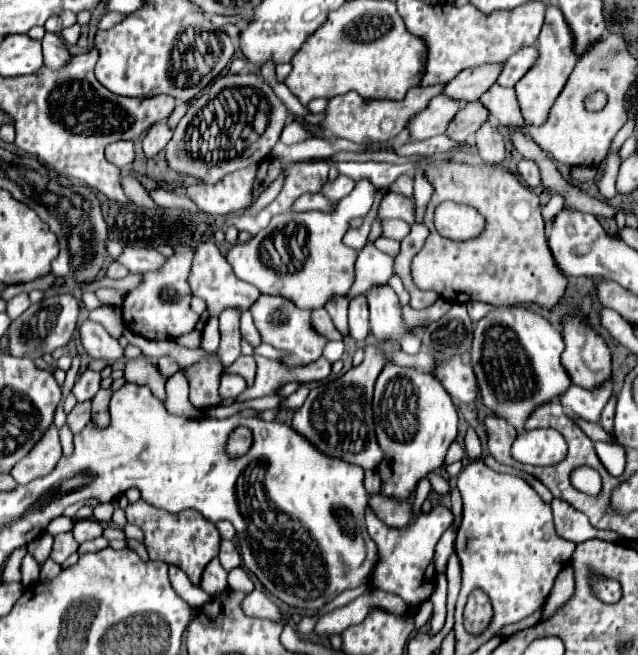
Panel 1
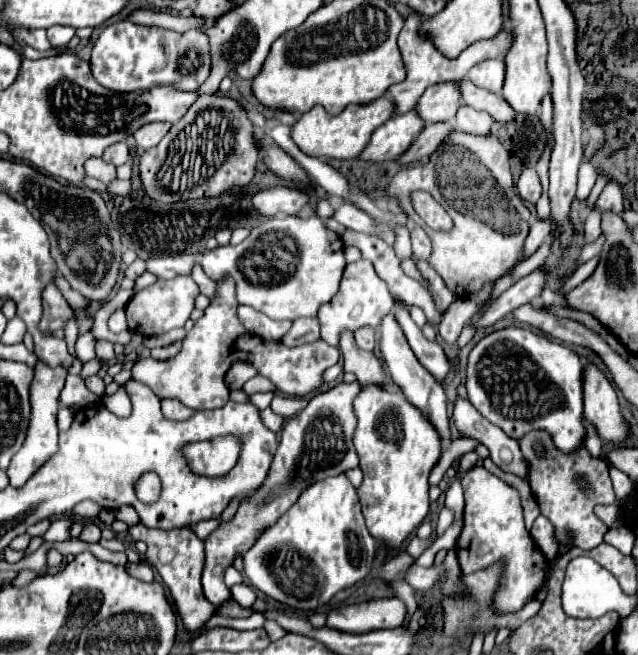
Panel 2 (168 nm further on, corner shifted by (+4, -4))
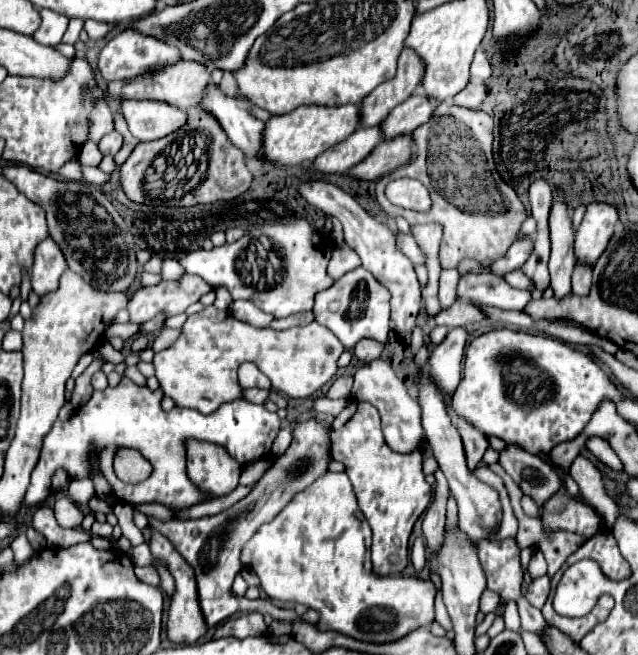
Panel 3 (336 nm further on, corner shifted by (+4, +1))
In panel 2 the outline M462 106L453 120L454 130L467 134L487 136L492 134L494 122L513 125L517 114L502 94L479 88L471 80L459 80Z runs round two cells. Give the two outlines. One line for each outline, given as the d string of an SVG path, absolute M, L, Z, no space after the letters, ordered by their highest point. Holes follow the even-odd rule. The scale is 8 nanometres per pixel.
M459 80L462 102L473 109L487 112L494 122L503 126L513 125L517 114L502 94L479 88L471 80Z
M462 104L453 120L454 130L467 134L487 136L492 134L494 120L485 111L478 111L470 105Z

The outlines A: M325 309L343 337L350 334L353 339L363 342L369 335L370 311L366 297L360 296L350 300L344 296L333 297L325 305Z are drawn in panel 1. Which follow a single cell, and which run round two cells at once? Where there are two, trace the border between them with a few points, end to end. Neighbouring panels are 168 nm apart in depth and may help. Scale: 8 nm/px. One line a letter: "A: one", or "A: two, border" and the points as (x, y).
A: two, border (350, 300), (347, 307), (347, 321), (350, 333)

